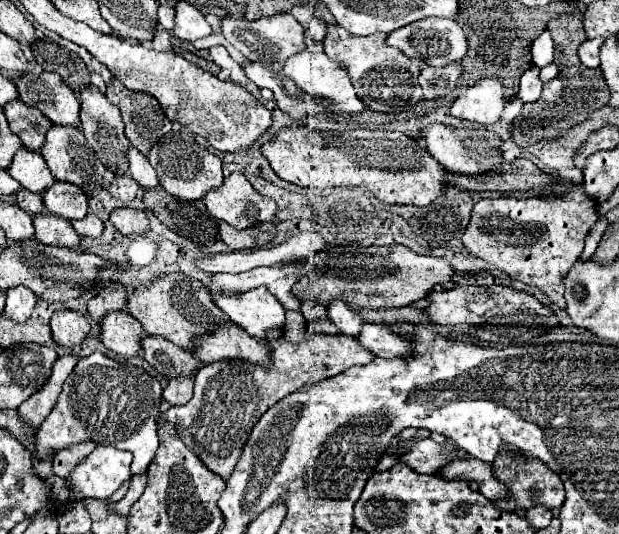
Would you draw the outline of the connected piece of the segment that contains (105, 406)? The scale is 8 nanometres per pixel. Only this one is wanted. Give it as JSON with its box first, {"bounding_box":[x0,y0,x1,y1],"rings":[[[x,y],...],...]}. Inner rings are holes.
{"bounding_box":[35,351,161,473],"rings":[[[101,351],[83,357],[73,373],[63,383],[63,391],[37,431],[35,455],[37,461],[47,461],[49,455],[55,455],[61,449],[67,449],[75,443],[93,441],[103,445],[113,445],[133,453],[133,473],[143,473],[155,451],[159,447],[155,419],[161,405],[161,385],[141,367],[127,365],[105,357]]]}

